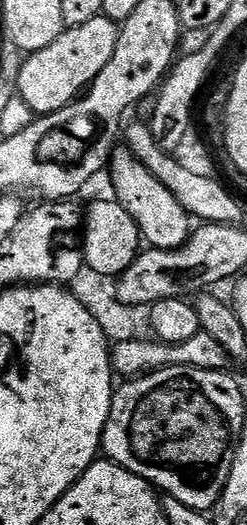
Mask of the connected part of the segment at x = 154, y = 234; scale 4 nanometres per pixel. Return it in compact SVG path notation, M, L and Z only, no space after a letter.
M128 150L115 151L109 165L108 173L114 179L113 199L132 214L143 241L147 240L150 248L162 248L172 252L182 247L192 235L192 217L180 206L180 202L147 168Z

